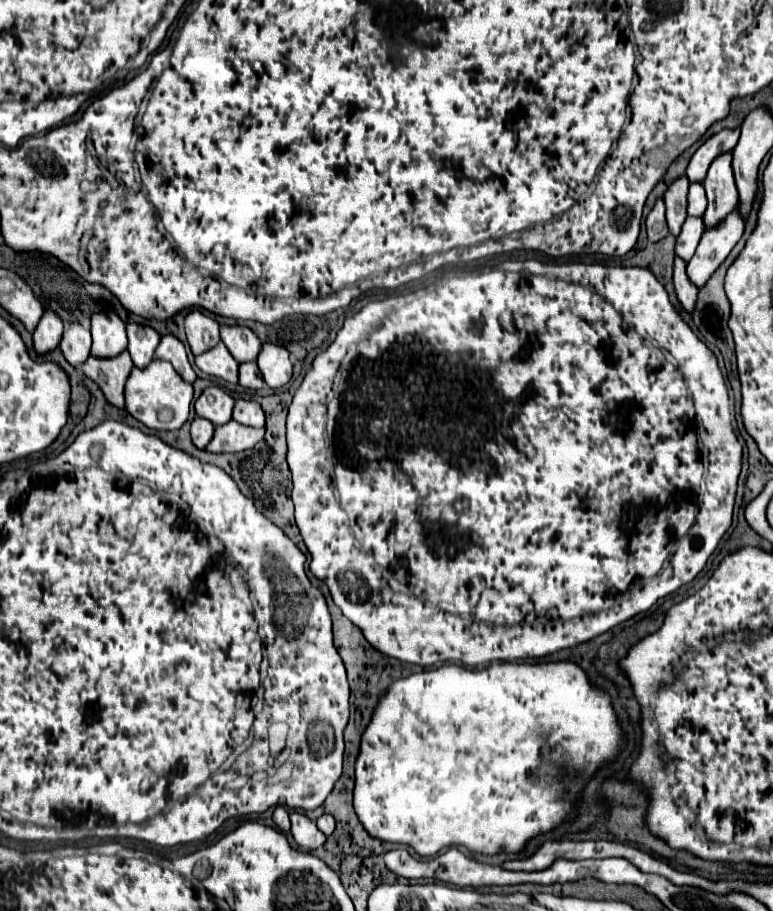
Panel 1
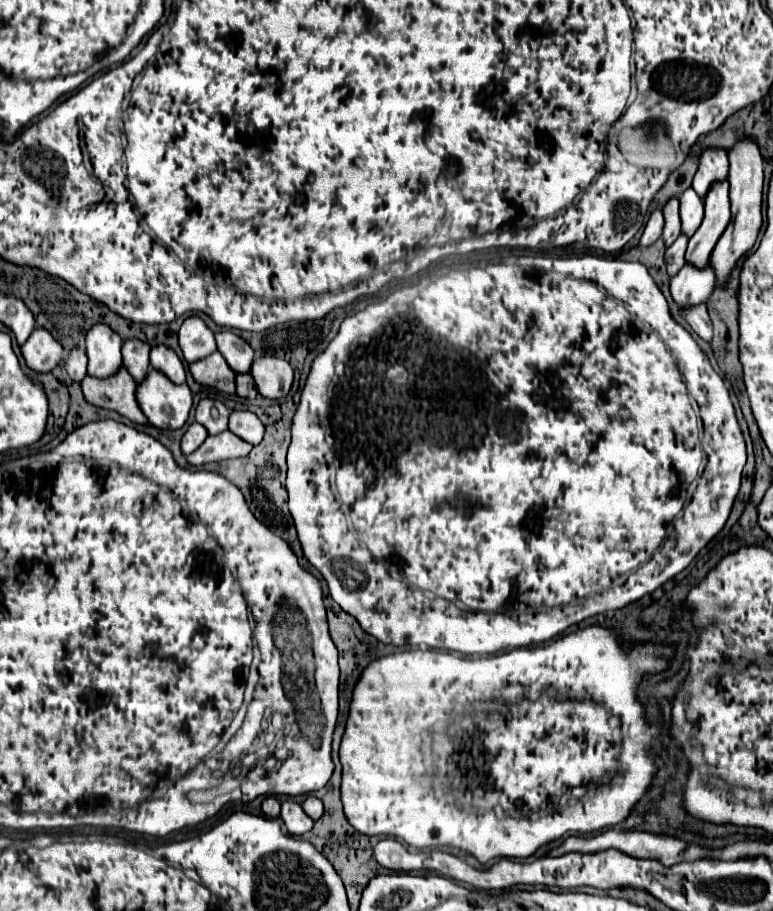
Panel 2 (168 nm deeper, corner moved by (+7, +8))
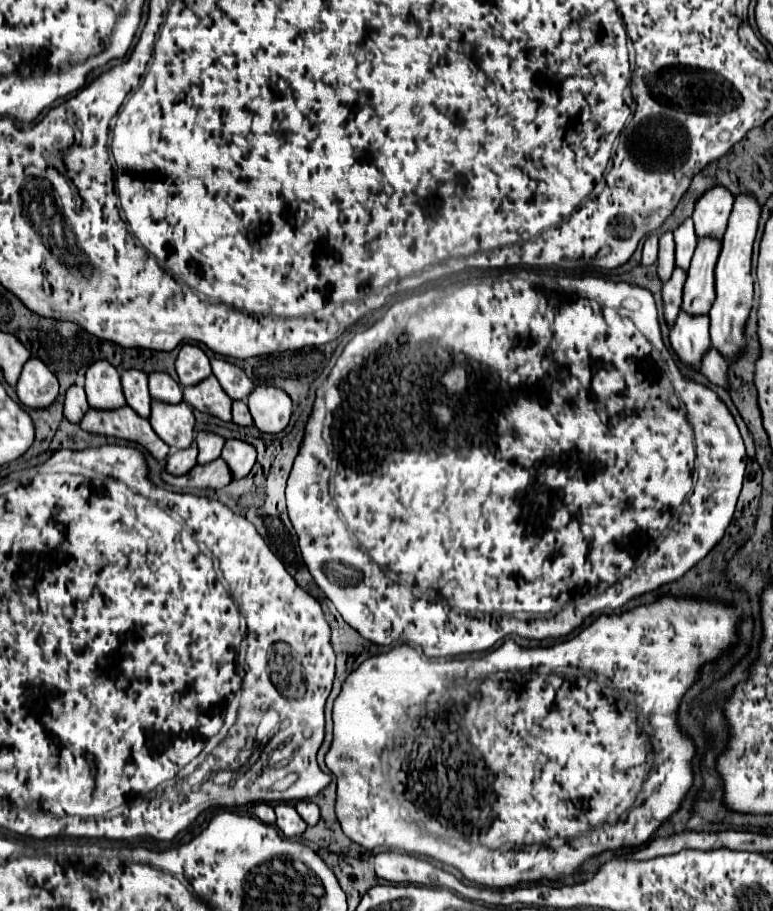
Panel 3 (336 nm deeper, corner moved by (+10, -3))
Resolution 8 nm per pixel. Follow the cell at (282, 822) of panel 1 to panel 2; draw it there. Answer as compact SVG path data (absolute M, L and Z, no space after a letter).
M274 796L264 798L264 802L262 802L262 812L264 812L266 816L270 816L270 818L278 818L278 816L280 816L280 802L278 802L278 798L274 798Z

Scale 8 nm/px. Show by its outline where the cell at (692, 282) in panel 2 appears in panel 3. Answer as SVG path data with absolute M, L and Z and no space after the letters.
M679 311L677 321L671 327L671 347L687 365L699 367L701 357L709 347L709 315L689 315Z

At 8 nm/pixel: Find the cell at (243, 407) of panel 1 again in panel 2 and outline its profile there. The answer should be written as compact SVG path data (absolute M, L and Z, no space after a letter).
M236 410L236 412L232 412L230 414L230 428L228 430L232 434L240 436L242 440L246 440L252 446L260 444L262 436L264 436L264 424L250 410Z

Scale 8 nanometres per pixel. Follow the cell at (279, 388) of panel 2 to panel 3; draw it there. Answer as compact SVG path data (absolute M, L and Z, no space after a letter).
M257 385L247 397L253 423L263 433L277 433L287 427L291 417L291 397L275 385Z

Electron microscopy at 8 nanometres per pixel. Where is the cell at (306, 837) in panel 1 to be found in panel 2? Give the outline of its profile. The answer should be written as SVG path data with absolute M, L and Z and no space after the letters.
M282 800L282 814L280 818L284 820L288 832L292 836L302 836L306 832L312 830L314 826L314 820L302 810L302 806L294 800Z

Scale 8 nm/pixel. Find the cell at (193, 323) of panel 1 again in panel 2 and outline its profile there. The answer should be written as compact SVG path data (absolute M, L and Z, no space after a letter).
M198 316L184 320L184 324L178 332L178 340L180 340L184 360L188 364L198 362L198 360L210 356L212 352L216 352L214 332Z

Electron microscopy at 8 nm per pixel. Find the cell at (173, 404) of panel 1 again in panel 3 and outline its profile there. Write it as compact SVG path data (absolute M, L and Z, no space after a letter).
M151 401L151 415L149 423L153 431L169 445L177 449L185 449L193 441L193 427L195 417L193 409L181 401L177 405L165 401Z

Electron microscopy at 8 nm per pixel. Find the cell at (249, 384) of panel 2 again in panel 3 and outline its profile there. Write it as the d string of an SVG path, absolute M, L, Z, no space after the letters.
M233 401L233 423L237 425L251 425L251 413L245 401Z

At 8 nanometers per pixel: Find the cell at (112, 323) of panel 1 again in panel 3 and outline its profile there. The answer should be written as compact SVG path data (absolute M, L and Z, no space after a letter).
M105 359L95 361L85 373L85 393L91 407L121 407L125 397L119 383L119 371Z

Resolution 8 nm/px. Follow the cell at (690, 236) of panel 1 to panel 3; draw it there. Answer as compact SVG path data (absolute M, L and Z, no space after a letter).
M675 267L671 279L663 283L665 319L667 319L667 325L669 325L669 327L671 327L673 321L677 319L677 313L679 313L679 307L681 307L681 291L683 291L685 279L687 279L687 273L685 273L681 267Z

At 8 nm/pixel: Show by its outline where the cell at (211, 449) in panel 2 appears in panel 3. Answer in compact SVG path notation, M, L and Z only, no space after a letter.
M219 457L211 463L205 463L205 465L195 465L189 473L177 477L177 475L171 475L171 473L163 473L161 475L165 483L173 485L173 487L191 487L191 489L221 489L225 487L227 483L233 481L233 473L229 469L229 465Z

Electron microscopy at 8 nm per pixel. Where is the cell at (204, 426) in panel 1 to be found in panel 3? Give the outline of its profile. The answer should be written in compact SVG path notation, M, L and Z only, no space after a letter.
M193 443L187 449L175 449L167 457L167 471L173 475L181 475L197 465L197 445Z

